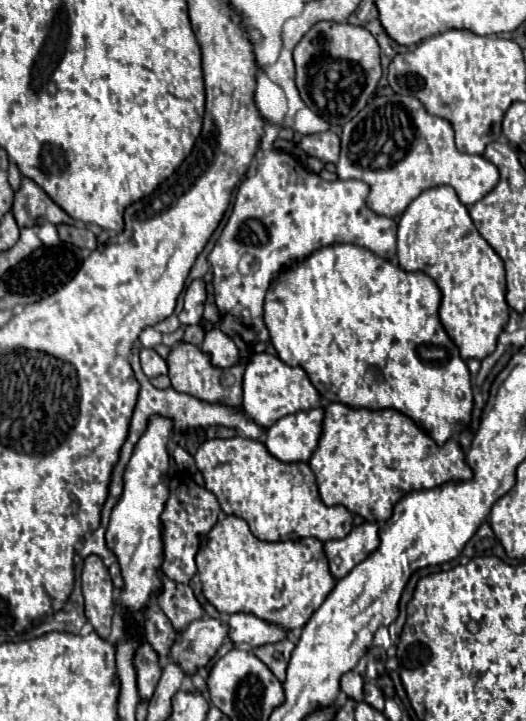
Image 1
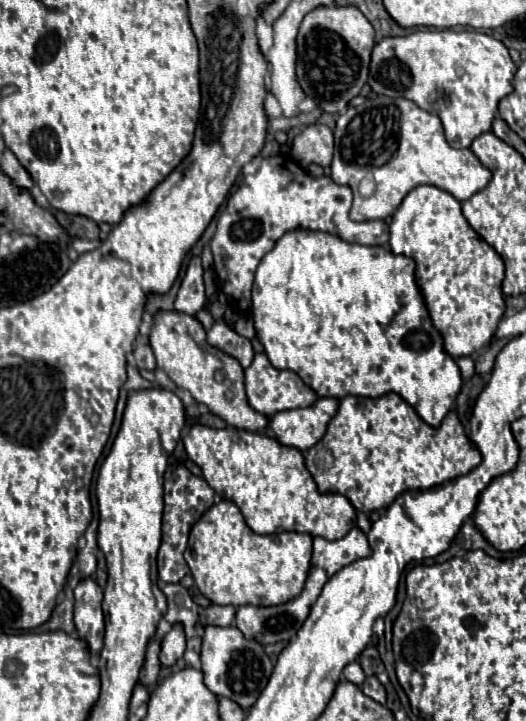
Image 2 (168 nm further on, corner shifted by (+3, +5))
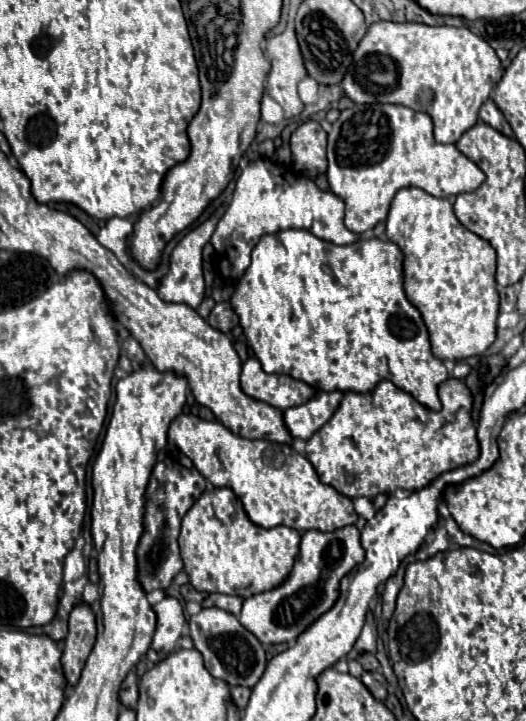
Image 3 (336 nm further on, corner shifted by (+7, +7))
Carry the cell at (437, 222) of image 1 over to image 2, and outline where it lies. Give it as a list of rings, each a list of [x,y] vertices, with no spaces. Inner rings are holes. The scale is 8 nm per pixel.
[[[415,186],[401,202],[397,212],[389,224],[389,244],[395,254],[405,254],[415,260],[415,280],[423,294],[427,312],[431,316],[433,326],[443,336],[445,352],[453,358],[471,356],[483,344],[487,344],[497,324],[505,312],[505,300],[501,292],[503,282],[503,260],[485,240],[477,236],[477,232],[469,226],[465,216],[461,214],[461,204],[449,194],[435,186]]]

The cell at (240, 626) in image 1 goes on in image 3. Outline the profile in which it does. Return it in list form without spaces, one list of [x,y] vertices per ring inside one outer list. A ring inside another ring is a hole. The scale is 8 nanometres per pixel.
[[[345,526],[333,532],[309,530],[301,538],[299,556],[295,560],[293,572],[285,584],[251,596],[243,602],[239,622],[259,638],[263,644],[293,642],[317,616],[325,614],[337,600],[339,580],[357,564],[365,560],[365,550],[359,542],[359,530],[355,526]]]

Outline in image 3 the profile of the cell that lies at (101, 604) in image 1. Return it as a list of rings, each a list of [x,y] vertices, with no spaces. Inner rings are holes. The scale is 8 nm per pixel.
[[[79,602],[69,616],[69,634],[63,642],[63,658],[61,658],[69,690],[73,688],[73,684],[77,684],[95,640],[97,640],[97,626],[93,610],[87,602]]]

